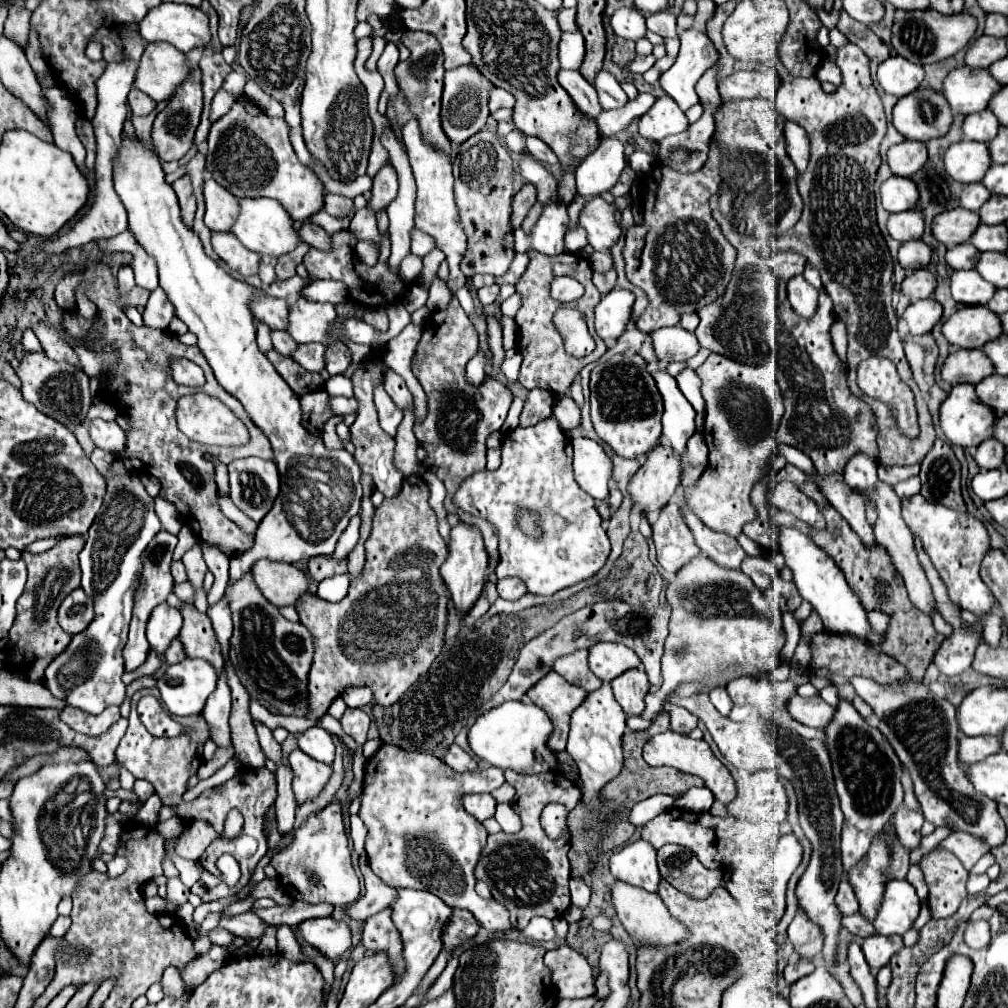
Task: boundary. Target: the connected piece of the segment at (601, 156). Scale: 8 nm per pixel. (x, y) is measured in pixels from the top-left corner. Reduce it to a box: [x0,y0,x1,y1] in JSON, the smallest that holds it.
[577,137,625,195]

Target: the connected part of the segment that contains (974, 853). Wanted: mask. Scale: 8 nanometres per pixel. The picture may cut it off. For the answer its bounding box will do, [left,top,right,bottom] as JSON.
[941,833,990,871]

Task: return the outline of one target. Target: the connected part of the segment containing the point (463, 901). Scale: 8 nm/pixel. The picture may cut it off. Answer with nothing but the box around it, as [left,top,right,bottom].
[359,743,511,933]

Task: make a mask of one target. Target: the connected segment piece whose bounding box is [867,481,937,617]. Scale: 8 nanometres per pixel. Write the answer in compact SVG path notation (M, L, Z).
M879 481L875 485L875 489L869 491L869 497L867 501L871 505L877 507L877 513L879 513L879 519L875 523L875 537L877 537L877 543L887 551L887 555L891 555L891 563L895 565L897 573L903 577L905 581L905 587L907 587L907 593L909 593L909 599L915 607L919 607L921 611L927 611L929 617L933 617L935 613L935 597L933 597L933 589L925 577L925 571L917 559L917 553L915 553L915 547L913 547L913 535L909 531L909 527L903 523L903 517L901 517L901 501L897 497L897 493L893 491L891 485Z

